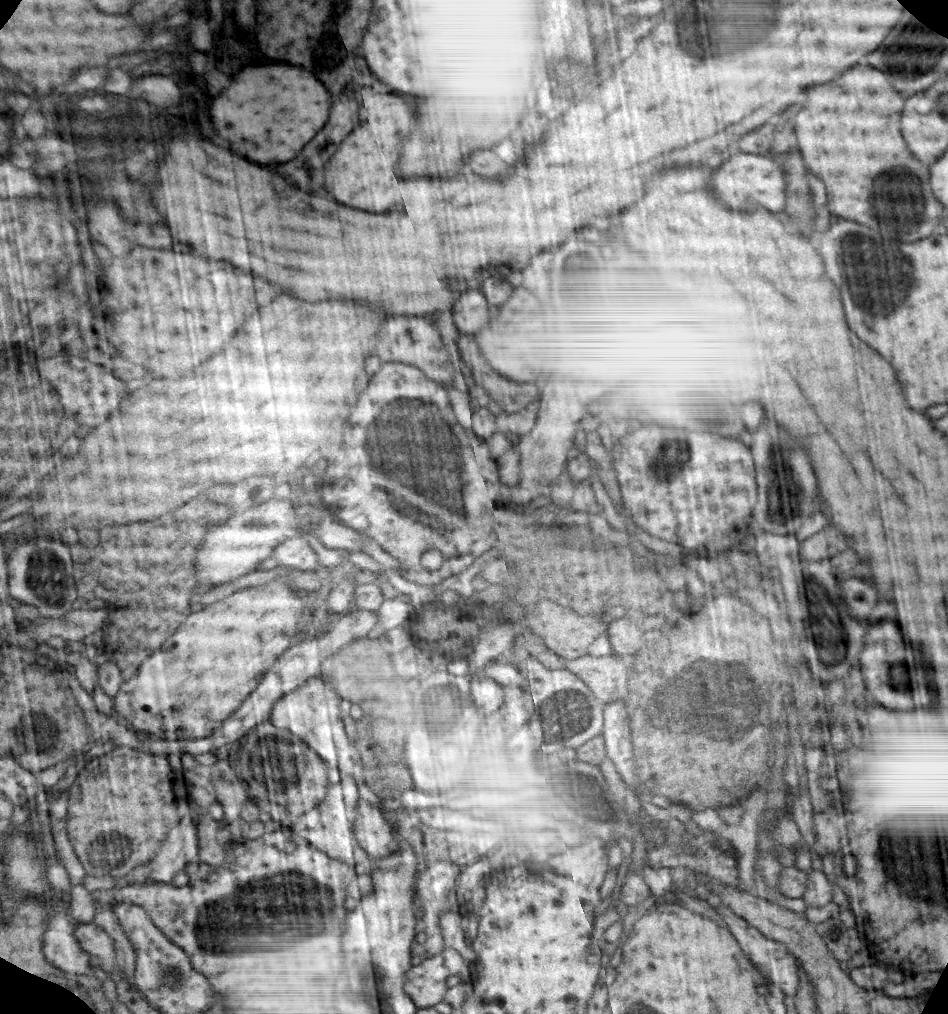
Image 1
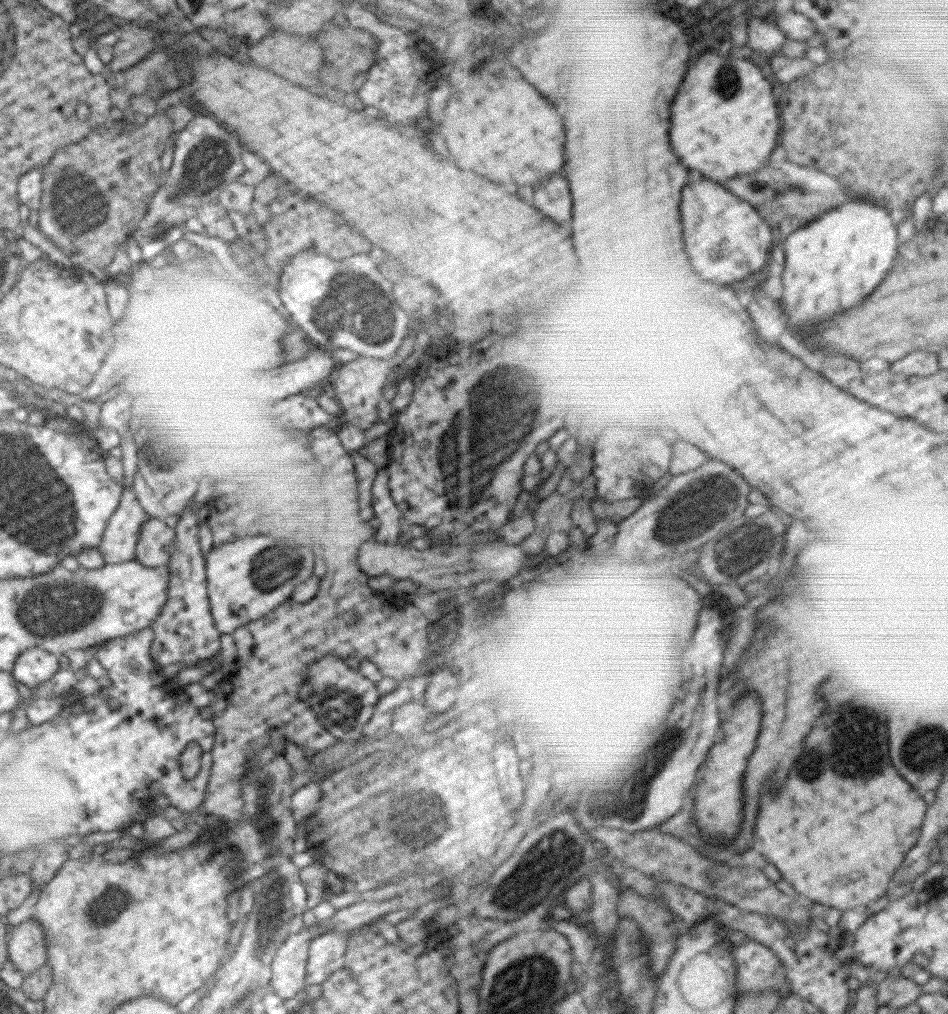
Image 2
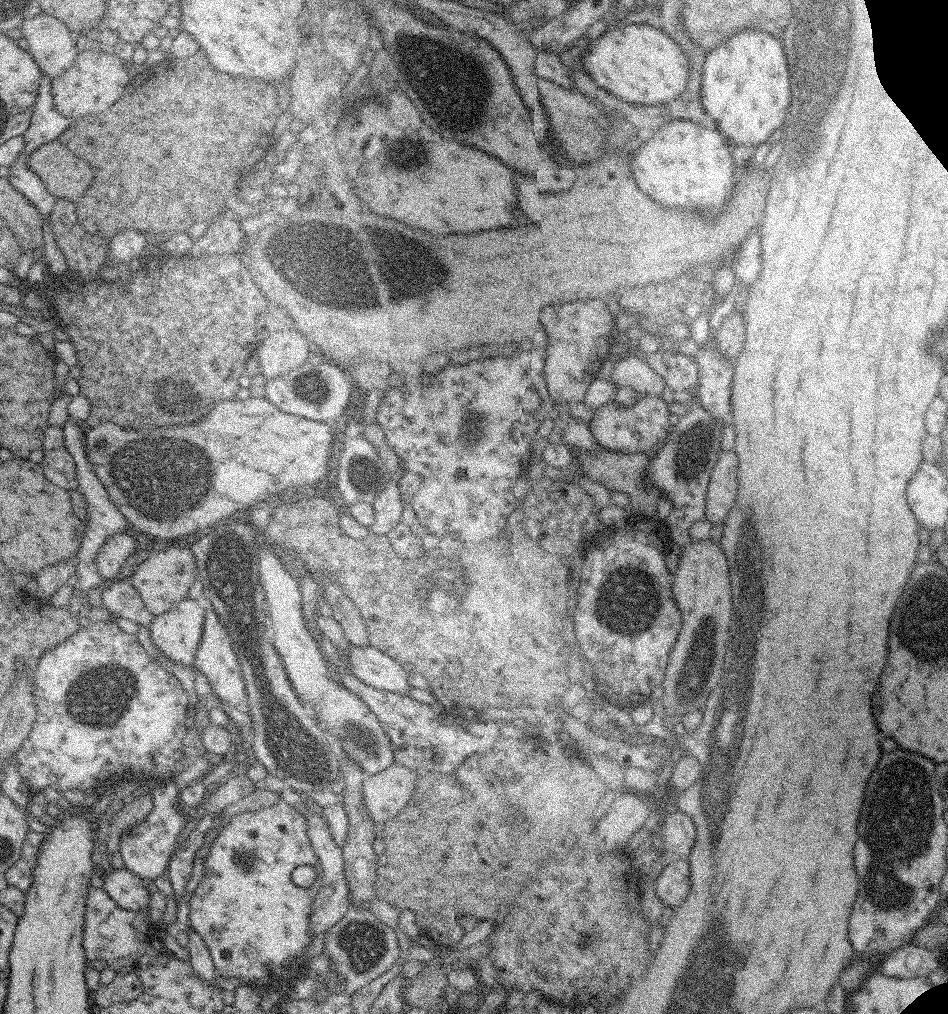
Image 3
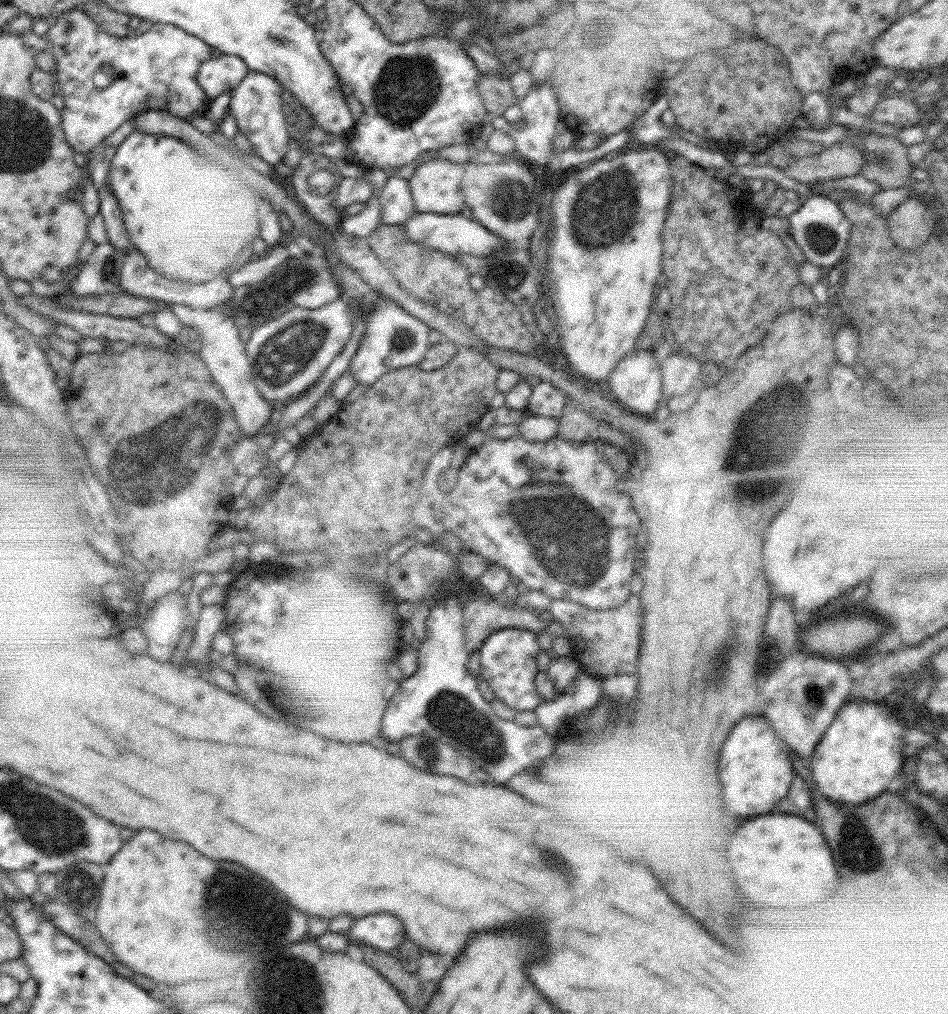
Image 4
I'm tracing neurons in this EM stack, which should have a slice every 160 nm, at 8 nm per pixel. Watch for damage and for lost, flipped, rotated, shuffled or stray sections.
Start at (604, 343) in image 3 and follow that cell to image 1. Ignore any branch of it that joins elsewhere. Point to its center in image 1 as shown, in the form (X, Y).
(418, 340)

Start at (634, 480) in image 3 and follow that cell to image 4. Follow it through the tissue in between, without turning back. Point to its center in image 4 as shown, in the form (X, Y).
(482, 617)

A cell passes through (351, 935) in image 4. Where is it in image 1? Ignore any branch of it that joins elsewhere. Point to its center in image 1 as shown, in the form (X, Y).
(753, 178)

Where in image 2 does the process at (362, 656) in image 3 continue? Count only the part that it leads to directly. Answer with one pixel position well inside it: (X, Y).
(246, 579)

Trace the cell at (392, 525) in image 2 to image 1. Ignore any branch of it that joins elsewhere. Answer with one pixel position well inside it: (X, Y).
(553, 710)

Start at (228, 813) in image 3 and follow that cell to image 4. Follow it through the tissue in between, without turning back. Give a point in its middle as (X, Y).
(140, 280)

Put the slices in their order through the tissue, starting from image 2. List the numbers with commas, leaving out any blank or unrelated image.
2, 1, 4, 3

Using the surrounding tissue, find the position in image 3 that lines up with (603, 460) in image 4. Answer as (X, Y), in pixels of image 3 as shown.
(395, 410)

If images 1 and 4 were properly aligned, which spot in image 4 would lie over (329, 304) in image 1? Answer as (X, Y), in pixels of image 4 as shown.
(720, 607)

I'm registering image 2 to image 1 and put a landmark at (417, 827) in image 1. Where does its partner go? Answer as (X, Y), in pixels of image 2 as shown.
(178, 600)

